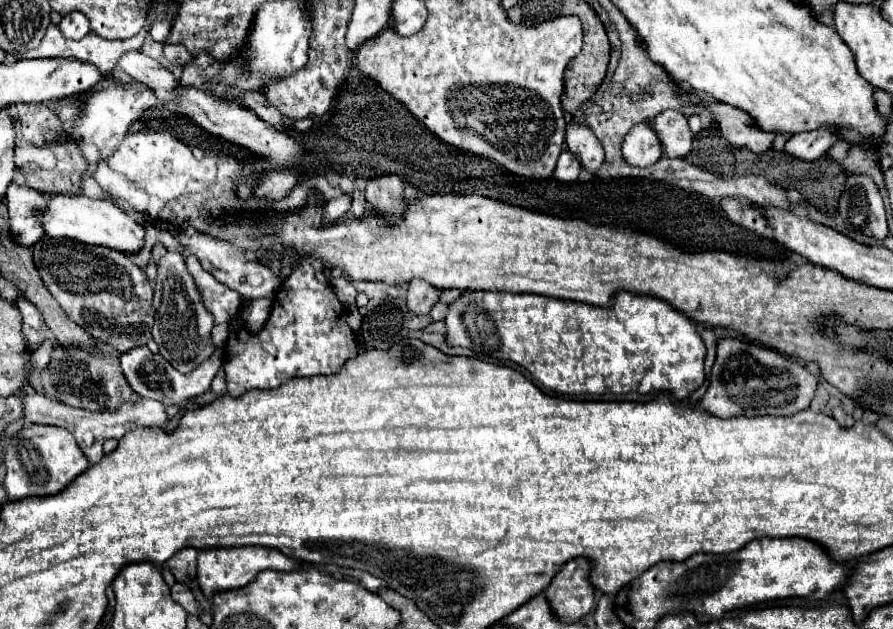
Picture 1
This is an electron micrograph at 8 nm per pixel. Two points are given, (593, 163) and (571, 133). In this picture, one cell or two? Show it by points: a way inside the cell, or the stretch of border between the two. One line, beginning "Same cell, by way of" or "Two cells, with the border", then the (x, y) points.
Same cell, by way of (587, 163), (588, 153), (587, 140)

